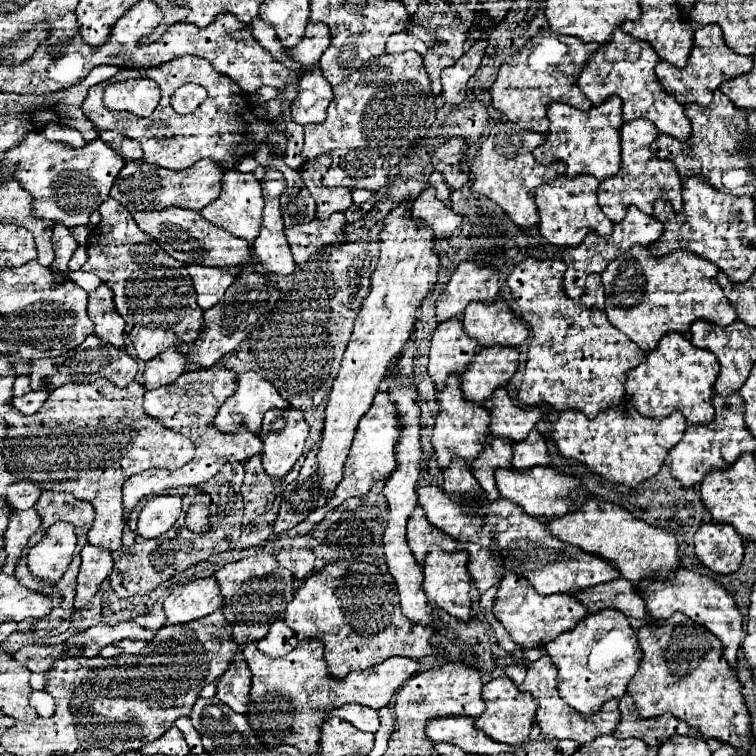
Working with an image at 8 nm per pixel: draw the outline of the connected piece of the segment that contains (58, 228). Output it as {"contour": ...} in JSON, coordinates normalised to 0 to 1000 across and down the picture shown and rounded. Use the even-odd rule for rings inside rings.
{"contour":[[[73,295],[70,300],[70,329],[73,329],[73,345],[67,351],[70,358],[89,361],[89,345],[102,329],[102,319],[94,311],[94,303],[86,300],[83,295]]]}

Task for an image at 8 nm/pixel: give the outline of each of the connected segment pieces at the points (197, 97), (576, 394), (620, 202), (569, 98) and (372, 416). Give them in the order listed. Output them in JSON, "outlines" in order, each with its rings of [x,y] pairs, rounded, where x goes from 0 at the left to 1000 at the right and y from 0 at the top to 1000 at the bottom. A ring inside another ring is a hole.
{"outlines":[[[[249,110],[231,119],[229,131],[226,131],[226,142],[239,152],[255,149],[272,130],[274,122],[269,115]]],[[[705,340],[681,351],[671,366],[681,409],[705,440],[687,530],[692,536],[721,530],[739,544],[766,541],[784,554],[790,544],[819,536],[827,528],[827,496],[848,480],[853,464],[803,425],[798,380],[790,364],[779,364],[776,382],[766,401],[747,390],[742,366],[745,345],[713,345]]],[[[837,157],[837,163],[821,165],[821,224],[816,231],[798,237],[790,250],[792,271],[811,295],[827,287],[827,276],[832,271],[843,271],[851,282],[864,282],[864,269],[872,261],[888,266],[893,279],[901,279],[903,258],[901,234],[896,231],[896,224],[890,221],[890,216],[869,210],[869,205],[864,205],[858,197],[869,179],[872,179],[869,168],[864,168],[864,163],[853,163],[853,157]]],[[[729,41],[708,46],[705,60],[689,62],[687,70],[681,70],[671,83],[657,91],[657,104],[647,118],[652,142],[687,168],[710,176],[726,173],[721,144],[729,134],[742,134],[763,144],[779,144],[779,131],[774,131],[774,126],[769,126],[766,118],[758,112],[766,97],[771,94],[774,83],[779,81],[782,70],[790,67],[790,62],[792,57],[774,57],[771,52],[734,46]]],[[[501,517],[496,522],[496,530],[493,530],[491,541],[478,552],[478,560],[470,570],[462,610],[456,612],[456,631],[446,642],[443,655],[427,671],[433,671],[433,676],[440,673],[440,671],[448,671],[456,660],[483,655],[499,636],[512,634],[515,626],[525,618],[525,610],[522,610],[525,607],[522,604],[525,581],[530,581],[530,554],[525,549],[525,538],[515,528],[512,517]]]]}

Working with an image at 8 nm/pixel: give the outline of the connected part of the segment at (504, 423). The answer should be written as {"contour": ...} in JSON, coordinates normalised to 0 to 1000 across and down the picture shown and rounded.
{"contour":[[[665,512],[657,515],[647,528],[647,546],[649,546],[649,562],[647,562],[649,575],[671,578],[679,586],[692,583],[708,565],[708,560],[716,554],[713,538],[689,541],[679,536]]]}

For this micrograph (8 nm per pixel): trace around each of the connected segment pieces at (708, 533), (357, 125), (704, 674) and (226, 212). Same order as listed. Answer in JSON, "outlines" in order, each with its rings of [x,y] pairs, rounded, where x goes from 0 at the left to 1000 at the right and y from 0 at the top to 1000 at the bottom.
{"outlines":[[[[930,692],[919,705],[919,734],[946,758],[970,758],[983,742],[983,713],[970,694]]],[[[549,67],[504,73],[472,91],[456,110],[440,118],[440,134],[433,144],[433,157],[427,163],[411,163],[403,168],[403,189],[398,208],[403,213],[435,205],[438,221],[427,231],[427,245],[433,247],[459,247],[459,250],[488,250],[499,255],[515,239],[515,226],[528,221],[530,213],[541,210],[541,229],[570,229],[570,197],[560,189],[567,181],[567,171],[575,160],[575,126],[570,120],[570,107],[560,89],[557,73]]],[[[877,821],[851,827],[843,843],[851,872],[829,906],[829,919],[837,922],[843,943],[848,948],[888,943],[927,964],[930,972],[975,988],[978,999],[991,996],[993,948],[980,919],[980,903],[954,866],[954,848],[930,827],[882,827]]],[[[298,226],[295,231],[295,250],[292,258],[284,263],[284,269],[276,269],[266,276],[266,284],[284,295],[287,300],[300,303],[311,313],[321,313],[329,321],[340,316],[345,303],[345,279],[348,279],[348,258],[345,258],[345,242],[337,237],[335,229],[319,229],[319,226]]]]}

